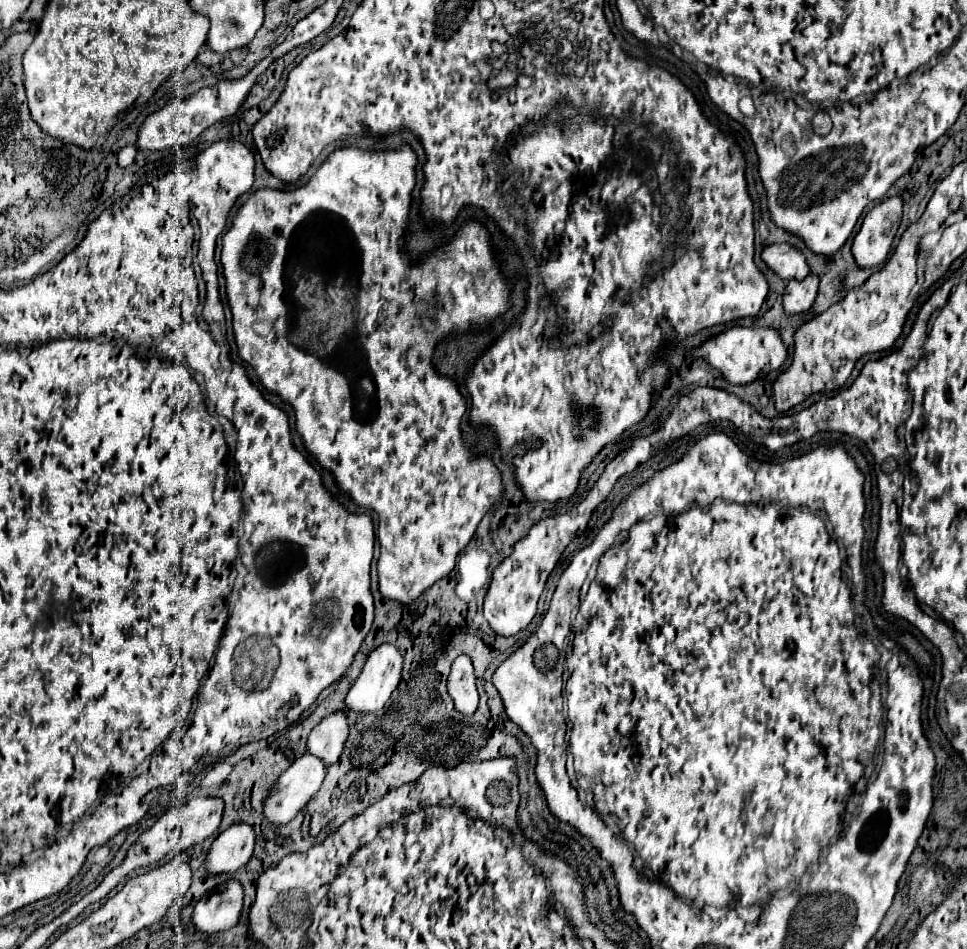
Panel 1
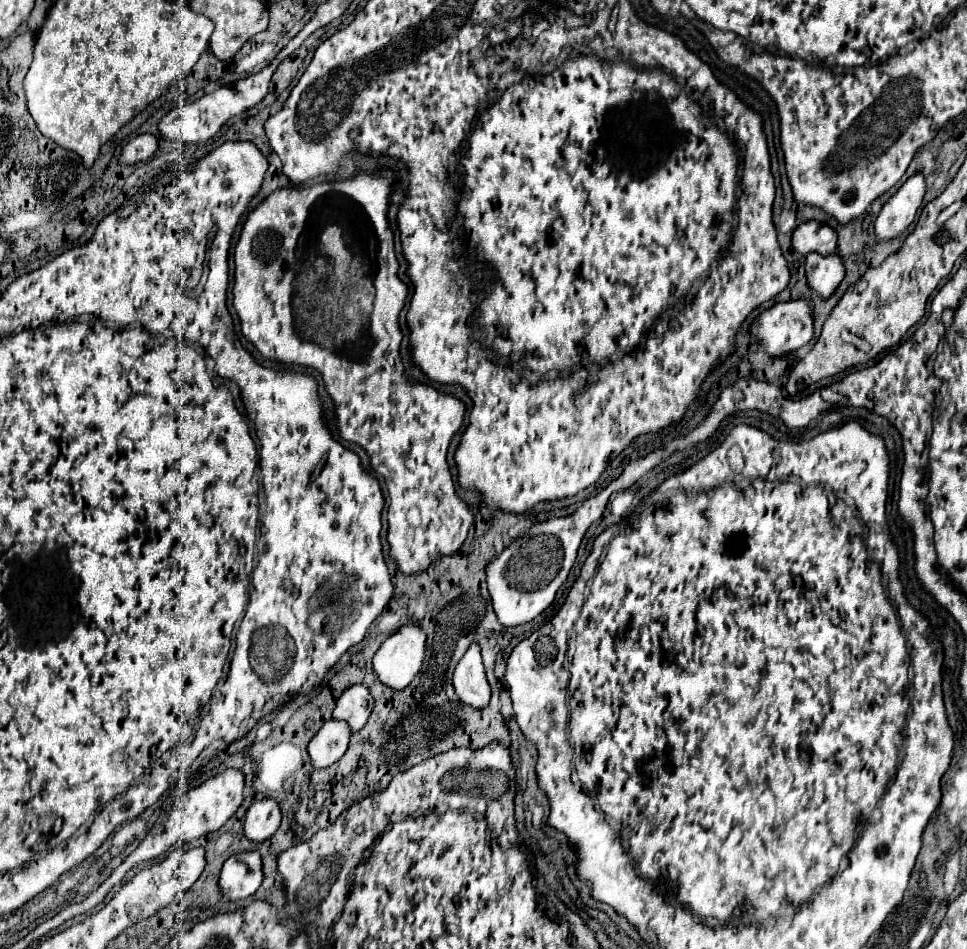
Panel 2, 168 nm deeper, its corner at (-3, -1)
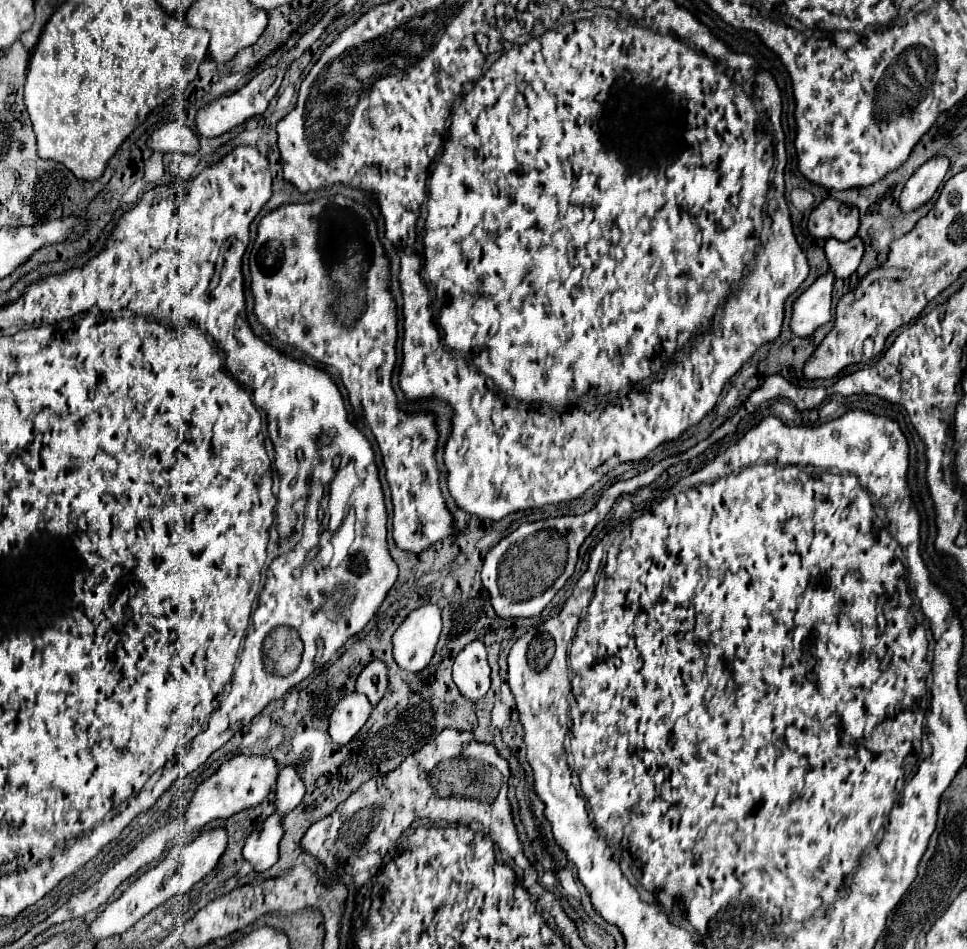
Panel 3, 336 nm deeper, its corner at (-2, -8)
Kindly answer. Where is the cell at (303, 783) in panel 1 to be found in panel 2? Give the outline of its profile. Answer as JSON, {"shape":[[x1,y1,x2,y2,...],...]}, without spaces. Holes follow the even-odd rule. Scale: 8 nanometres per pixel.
{"shape":[[326,720,324,726,316,732,316,736,308,744,308,754,316,770,328,768,330,764,338,762,350,742,350,726,346,720]]}

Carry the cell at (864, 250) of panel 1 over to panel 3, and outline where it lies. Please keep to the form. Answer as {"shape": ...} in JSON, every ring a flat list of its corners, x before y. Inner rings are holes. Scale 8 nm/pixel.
{"shape":[[933,157,927,163,923,163,907,181,897,201,899,211,905,215,919,209,923,203,927,203,935,195,935,191,941,187,947,169,949,169,947,157]]}

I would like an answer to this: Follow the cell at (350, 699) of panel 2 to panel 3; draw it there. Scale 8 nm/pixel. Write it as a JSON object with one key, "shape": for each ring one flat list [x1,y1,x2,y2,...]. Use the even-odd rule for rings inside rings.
{"shape":[[381,661,369,663,355,683,355,693,363,693,375,707,387,689,387,667]]}

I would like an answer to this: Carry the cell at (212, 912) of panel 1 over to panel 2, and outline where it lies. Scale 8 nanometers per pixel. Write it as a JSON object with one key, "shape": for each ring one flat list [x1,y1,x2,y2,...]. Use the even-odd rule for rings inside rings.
{"shape":[[258,848,230,856,220,874,220,890,228,900,252,896,264,880,262,858]]}

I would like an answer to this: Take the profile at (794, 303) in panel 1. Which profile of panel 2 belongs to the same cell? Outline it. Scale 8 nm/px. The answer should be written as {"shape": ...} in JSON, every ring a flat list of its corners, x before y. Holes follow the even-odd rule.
{"shape":[[818,252,806,254,806,276,814,294,828,298,844,280,844,268,840,254,832,252,830,256,822,256]]}

